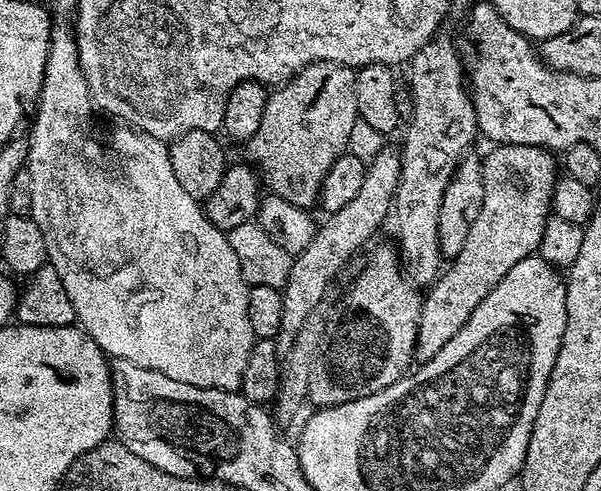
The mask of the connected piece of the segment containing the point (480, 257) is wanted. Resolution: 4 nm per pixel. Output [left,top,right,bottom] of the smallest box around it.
[414,144,560,362]

